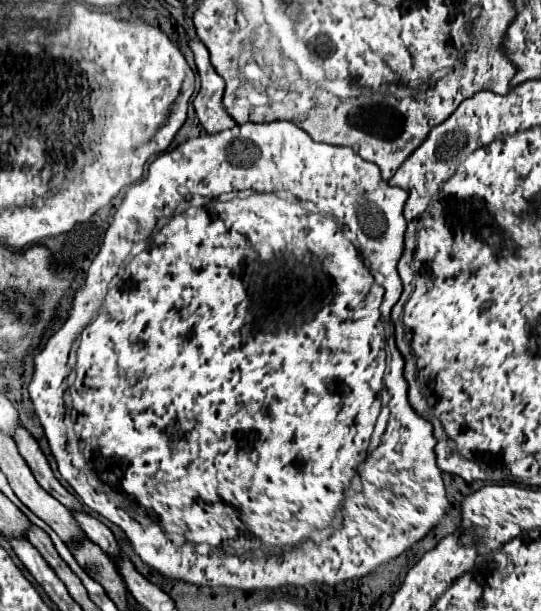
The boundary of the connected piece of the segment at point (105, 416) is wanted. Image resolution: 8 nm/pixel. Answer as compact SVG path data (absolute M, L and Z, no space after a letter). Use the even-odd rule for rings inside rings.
M246 122L246 124L236 124L236 126L234 126L234 128L232 128L232 130L224 130L224 132L220 132L220 134L212 134L212 136L210 136L210 134L206 134L206 136L198 136L198 138L190 138L190 140L186 140L186 142L182 142L182 144L178 144L178 146L176 146L176 148L174 148L174 150L170 150L170 152L164 152L164 154L160 154L160 156L158 156L158 158L156 158L156 160L154 160L154 162L152 162L152 164L150 164L150 168L148 168L148 176L146 176L146 178L144 178L144 180L142 180L142 182L138 182L138 184L132 184L132 186L128 186L128 190L126 190L126 196L124 196L124 200L122 200L122 202L120 202L120 206L118 206L118 208L116 208L116 214L114 214L114 216L112 216L112 220L110 220L110 226L108 226L108 230L106 230L106 234L104 234L104 240L102 240L102 246L100 246L100 252L98 252L98 254L96 254L96 258L94 258L94 260L92 260L92 264L90 264L90 268L88 268L88 272L86 272L86 280L84 280L84 286L80 286L80 288L78 288L78 290L76 290L76 296L74 296L74 298L72 298L72 304L70 304L70 310L68 310L68 318L66 318L66 320L64 320L64 324L62 324L62 326L60 326L60 328L58 328L58 330L56 330L56 332L54 332L54 334L52 334L52 336L48 336L48 340L46 340L46 342L44 342L44 346L42 346L42 348L40 348L40 350L38 350L38 352L36 352L36 354L34 354L34 371L33 371L33 374L32 374L32 380L30 380L30 384L29 384L29 386L28 386L28 392L29 392L29 394L30 394L30 397L31 397L31 398L30 398L30 400L32 400L32 404L34 404L34 412L36 412L36 416L38 416L38 418L40 418L40 424L42 424L42 428L44 428L44 432L46 432L46 438L48 438L48 444L50 444L50 452L52 452L52 456L54 456L54 458L56 458L56 464L58 464L58 470L60 470L60 474L62 474L62 478L64 478L64 480L66 480L66 482L70 482L70 486L72 486L72 490L74 490L74 492L76 492L76 496L78 496L78 498L80 498L80 500L82 500L82 504L84 504L84 506L86 506L86 508L88 508L88 510L90 510L90 512L96 512L96 514L100 514L100 516L104 516L104 518L108 518L108 520L110 520L110 522L114 522L114 524L116 524L116 526L120 526L120 528L122 528L122 530L124 530L124 534L126 534L126 538L128 538L128 542L130 542L130 544L132 544L132 548L134 548L134 552L136 552L136 554L138 554L138 556L140 556L140 558L142 558L142 562L144 562L144 564L148 564L148 566L150 566L150 568L154 568L154 570L156 570L156 572L158 572L158 574L162 574L162 576L164 576L164 578L170 578L170 580L184 580L184 582L190 582L190 584L196 584L196 586L210 586L210 588L214 588L214 586L228 586L228 588L238 588L238 590L266 590L266 588L282 588L282 586L308 586L308 584L312 584L312 582L316 582L316 584L328 584L328 586L336 586L336 584L342 584L342 582L346 582L346 580L354 580L354 578L364 578L364 576L368 576L368 574L372 574L372 572L374 572L374 570L376 570L376 568L380 568L380 566L384 566L384 564L388 564L388 562L390 562L390 560L394 560L394 558L398 558L398 556L400 556L400 554L402 554L402 552L406 552L406 550L408 550L408 548L412 548L412 546L414 546L414 544L416 544L416 542L418 542L418 540L422 540L422 538L424 538L424 536L426 536L426 534L428 534L428 532L430 532L430 530L432 530L432 528L434 528L434 526L436 526L436 524L438 524L438 522L440 522L440 518L442 518L442 516L444 516L444 514L446 514L446 510L448 510L448 498L446 498L446 486L444 486L444 480L442 480L442 472L440 472L440 468L438 468L438 464L436 464L436 452L434 452L434 448L436 448L436 438L434 438L434 434L432 434L432 424L430 424L430 422L428 422L428 420L424 420L424 418L422 418L422 416L420 416L420 414L418 414L418 412L416 412L416 410L414 410L414 408L412 408L412 406L410 406L410 404L408 404L408 384L406 384L406 380L404 380L404 358L402 358L402 354L400 354L400 352L392 352L392 344L396 344L396 342L394 342L394 336L388 336L388 320L386 320L386 322L384 322L384 326L386 326L386 352L388 352L388 366L386 366L386 352L384 352L384 326L382 326L382 320L380 320L380 310L378 310L378 306L380 306L380 302L382 302L382 294L384 294L384 288L402 288L402 282L400 282L400 276L398 276L398 272L396 272L396 264L398 264L398 260L400 260L400 258L402 258L402 252L404 252L404 230L406 230L406 220L404 220L404 216L402 216L402 208L404 208L404 202L406 202L406 198L408 198L408 194L406 194L406 192L404 192L404 190L402 190L402 188L398 188L398 186L390 186L390 184L388 184L388 182L384 182L384 180L382 180L382 176L380 176L380 168L378 168L378 166L376 166L376 164L372 164L372 162L366 162L366 160L362 160L362 158L360 158L360 156L356 156L356 154L354 154L354 152L352 152L352 150L350 150L350 148L344 148L344 146L332 146L332 144L322 144L322 142L314 142L314 140L312 140L312 138L310 138L310 136L308 136L308 134L306 134L306 132L304 132L304 130L302 130L302 128L298 128L298 126L296 126L296 124L292 124L292 122L270 122L270 124L254 124L254 122ZM194 196L204 196L204 198L206 198L206 204L204 204L204 206L184 206L184 204L186 204L186 202L190 202L190 200L192 200L192 198L194 198ZM158 216L170 216L170 220L168 220L168 222L166 222L166 226L164 226L164 227L163 227L163 228L160 228L160 230L158 230L158 232L154 232L154 226L156 226L156 218L158 218ZM357 238L358 238L358 248L360 248L360 252L362 252L362 256L364 256L364 260L368 260L368 262L370 262L370 268L372 268L372 272L374 272L374 274L376 274L376 278L378 278L378 282L380 282L380 284L382 284L382 286L384 286L384 288L382 288L382 286L380 286L380 284L376 284L376 280L374 280L374 276L372 276L372 274L370 274L370 270L368 270L368 268L366 268L366 266L364 266L364 262L362 262L362 256L360 256L360 252L358 252L358 248L354 248L354 244L355 244L355 243L356 243L356 241L357 241ZM136 254L138 254L138 256L134 256L134 258L130 258L130 260L128 260L128 266L126 266L126 270L124 270L124 276L122 276L122 281L119 281L119 284L118 284L118 285L117 285L117 281L115 281L115 282L113 282L113 281L110 281L110 280L112 280L112 278L114 278L114 276L116 276L116 272L118 272L118 268L120 268L120 266L122 266L122 264L124 264L124 260L127 260L127 259L128 259L128 258L129 258L129 257L130 257L130 256L133 256L133 255L136 255ZM326 306L328 306L328 314L326 314L326 316L320 316L320 312L322 312L322 310L324 310L324 308L326 308ZM77 340L78 340L78 342L80 342L80 346L78 346L78 350L76 350L76 368L74 368L74 370L76 370L76 380L74 380L74 384L72 384L72 386L70 386L70 390L68 390L68 392L70 392L70 398L72 398L72 410L70 410L70 418L72 418L72 422L74 422L74 434L76 434L76 436L78 436L78 438L80 438L80 443L79 443L79 444L80 444L80 445L79 445L79 448L80 448L80 451L81 451L81 455L70 455L70 456L71 456L71 458L72 458L72 459L71 459L71 462L72 462L72 464L73 464L73 466L72 466L72 464L70 464L70 458L68 458L68 456L66 456L66 426L64 426L64 414L66 414L66 402L64 402L64 392L66 392L66 382L64 382L64 380L66 380L66 378L67 378L67 376L68 376L68 375L69 375L69 374L70 374L70 373L71 373L71 371L72 371L72 370L71 370L71 368L70 368L70 366L69 366L69 365L68 365L68 358L69 358L69 354L70 354L70 351L71 351L71 350L72 350L72 348L73 348L73 344L75 344L75 343L76 343L76 341L77 341ZM384 384L386 384L386 386L388 386L388 392L390 392L390 394L392 394L392 400L390 400L390 404L388 404L388 406L390 406L390 418L389 418L389 420L388 420L388 428L386 428L386 432L384 432L384 436L382 436L382 442L380 442L380 446L378 446L378 448L376 448L376 450L372 450L372 451L370 451L370 436L372 436L372 432L374 432L374 424L376 424L376 420L378 420L378 416L380 416L380 410L382 410L382 398L380 398L380 392L382 392L382 390L384 390ZM98 478L100 478L100 480L102 480L102 482L104 482L104 486L106 486L106 488L104 488L104 492L106 492L106 494L108 494L108 496L112 496L112 500L116 500L116 496L118 496L118 492L122 492L122 494L126 494L126 496L128 496L128 500L132 500L132 502L134 502L134 504L136 504L136 506L138 506L138 508L134 508L134 510L138 510L138 512L142 512L142 514L146 514L146 516L150 516L150 518L154 518L154 520L156 520L156 522L148 522L148 524L140 524L140 522L136 522L136 520L134 520L134 518L130 518L130 514L128 514L128 512L126 512L126 510L124 510L124 508L118 508L118 506L116 506L116 504L114 504L114 502L110 502L110 500L108 500L108 496L106 496L106 494L104 494L104 492L96 492L96 490L94 490L94 488L95 488L95 489L96 489L96 486L99 486L99 484L100 484L100 482L96 482L96 481L98 481ZM178 528L184 528L184 540L186 540L186 542L184 542L184 544L182 544L182 546L178 546L178 544L174 544L174 542L172 542L172 540L168 540L168 536L166 536L166 532L174 532L174 534L176 534L176 532L178 532ZM198 544L208 544L208 546L212 546L212 550L210 550L210 552L208 552L208 554L200 554L200 552L198 552L198 548L196 548L196 546L198 546ZM218 546L232 546L232 548L234 548L234 550L232 550L232 552L230 552L230 554L226 554L226 556L224 556L224 550L222 550L222 548L218 548ZM258 548L280 548L280 549L281 549L281 550L280 550L280 551L279 551L279 554L278 554L278 550L276 550L276 552L274 552L274 550L272 550L272 552L266 552L266 550L258 550Z

